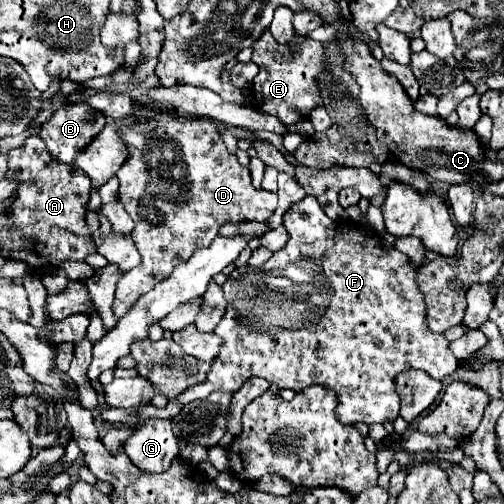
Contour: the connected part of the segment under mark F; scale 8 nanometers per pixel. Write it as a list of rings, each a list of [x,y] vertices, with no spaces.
[[[306,196],[284,216],[284,228],[290,236],[284,250],[274,252],[264,266],[236,268],[228,276],[222,286],[228,308],[214,330],[224,338],[220,356],[204,384],[190,386],[176,400],[188,404],[210,392],[236,392],[246,380],[258,376],[294,392],[312,384],[330,386],[340,398],[336,414],[342,424],[384,424],[394,422],[400,410],[394,390],[394,378],[400,372],[420,368],[432,378],[444,380],[458,368],[448,340],[442,334],[432,334],[426,326],[426,304],[416,286],[416,266],[404,252],[386,248],[382,238],[360,222],[330,220],[314,196]]]

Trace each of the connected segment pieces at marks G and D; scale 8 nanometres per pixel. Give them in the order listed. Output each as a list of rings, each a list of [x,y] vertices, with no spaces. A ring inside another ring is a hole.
[[[148,418],[140,424],[124,444],[124,452],[134,466],[148,474],[168,470],[170,462],[178,456],[178,438],[172,432],[170,420]]]
[[[162,110],[134,126],[122,126],[122,140],[126,144],[128,156],[116,174],[120,180],[118,200],[124,204],[124,210],[136,224],[132,230],[132,240],[142,256],[142,264],[124,274],[118,282],[112,306],[116,318],[122,318],[142,294],[150,292],[180,262],[188,260],[194,250],[208,246],[224,222],[264,222],[278,204],[274,192],[258,190],[252,186],[250,170],[240,166],[236,156],[226,150],[218,126],[210,118],[178,118],[172,116],[170,110]]]

